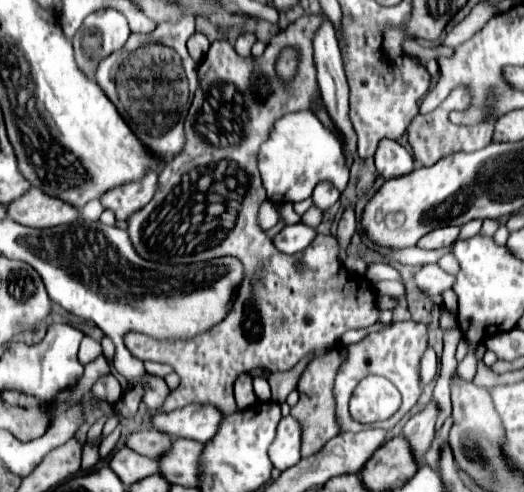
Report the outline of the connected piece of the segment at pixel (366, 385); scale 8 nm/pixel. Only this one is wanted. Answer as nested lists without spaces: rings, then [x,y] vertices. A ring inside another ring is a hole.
[[[366,376],[350,398],[350,414],[360,424],[388,420],[400,408],[398,388],[382,376]]]

